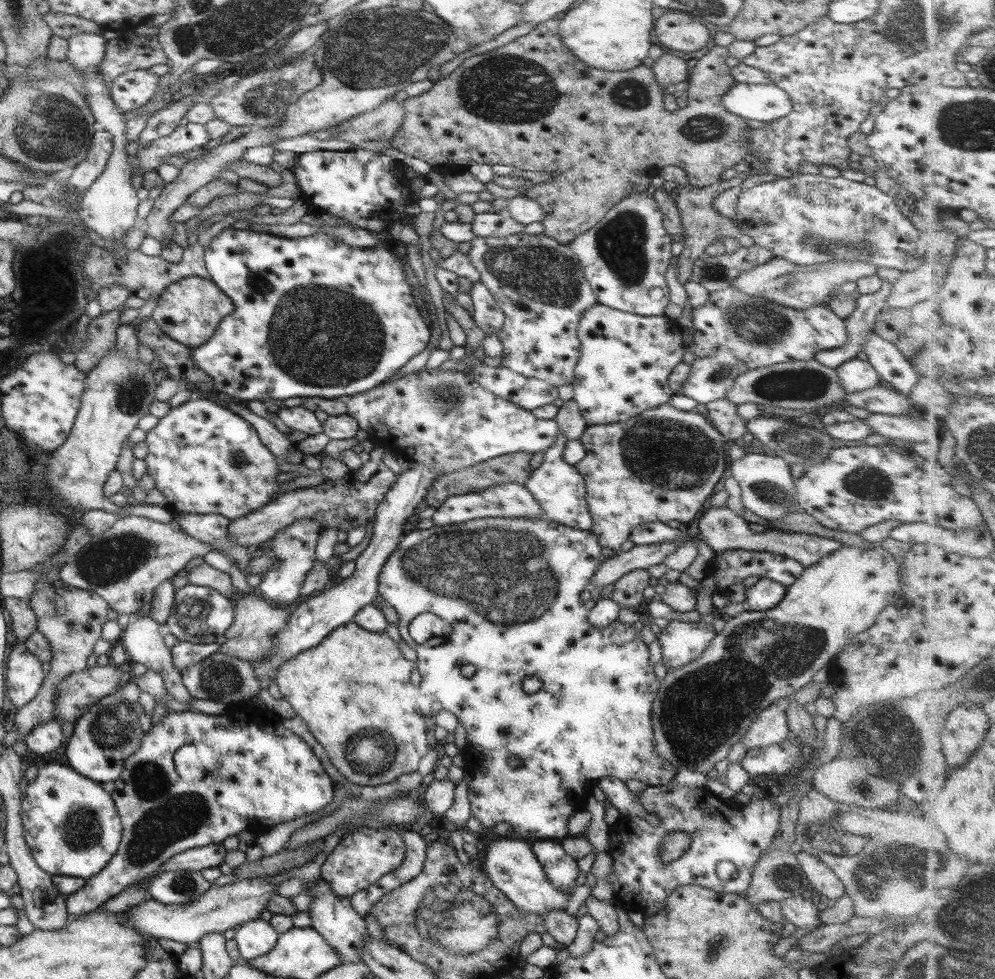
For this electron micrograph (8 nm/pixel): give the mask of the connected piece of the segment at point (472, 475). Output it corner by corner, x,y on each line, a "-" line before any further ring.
515,452
509,455
500,455
495,458
479,462
473,466
465,467
450,473
443,473
433,478
433,482
426,488
423,500
427,507
437,508
441,504
441,500
445,500
447,496
455,496
455,494
465,494
465,492
481,492
487,486
495,484
503,484
503,482
513,482
522,485
529,477
532,468
529,467
529,459
531,454
525,452

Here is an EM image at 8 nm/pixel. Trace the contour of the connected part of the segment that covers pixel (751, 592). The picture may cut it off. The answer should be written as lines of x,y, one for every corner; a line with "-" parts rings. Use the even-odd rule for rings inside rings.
760,577
757,582
744,589
744,603
749,611
765,611
779,604
785,587
770,578

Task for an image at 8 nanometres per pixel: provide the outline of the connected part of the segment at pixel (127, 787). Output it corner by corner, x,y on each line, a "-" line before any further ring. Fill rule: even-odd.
266,709
253,710
255,720
259,722
253,724
252,720
248,722
248,712
245,711
241,720
233,720
225,713
207,716
195,712
171,712
141,736
139,748
124,760
121,774
113,782
115,788
110,794
122,828
118,849
95,876
85,880
77,892
66,895
67,914
77,917
92,912
131,882
137,882
157,870
165,860
178,852
222,843
227,836
237,835
242,830
260,833
279,822
291,822
303,814
320,811
331,802
334,791
332,781
305,741
283,728
282,718
275,713
-
195,742
219,750
219,760
211,770
211,776
206,775
205,780
197,783
185,783
174,769
173,753
180,746

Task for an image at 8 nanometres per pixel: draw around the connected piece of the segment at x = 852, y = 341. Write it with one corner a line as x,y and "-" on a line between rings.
882,281
877,292
859,295
855,300
855,309
844,320
847,344
840,346
839,350
817,352
813,359
823,366
835,369
851,358
860,357
865,338
874,327
875,318
886,305
887,295
893,288
893,284

